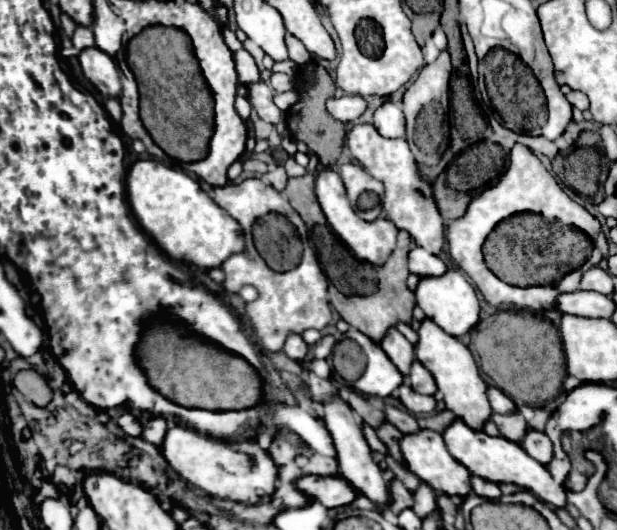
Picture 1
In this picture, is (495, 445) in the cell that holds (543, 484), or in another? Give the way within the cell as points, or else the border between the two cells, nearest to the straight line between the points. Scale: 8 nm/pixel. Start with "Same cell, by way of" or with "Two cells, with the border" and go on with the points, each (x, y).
Same cell, by way of (518, 464)

